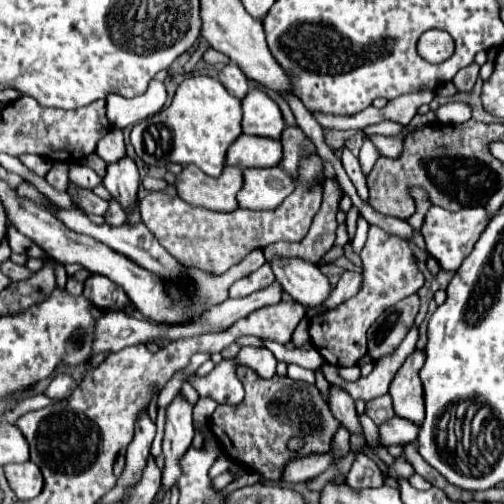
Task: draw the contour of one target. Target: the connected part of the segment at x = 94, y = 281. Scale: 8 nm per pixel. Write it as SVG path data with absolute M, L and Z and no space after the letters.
M92 275L86 281L84 287L86 299L90 299L92 305L96 305L102 311L124 311L130 305L130 299L126 299L126 293L116 283L110 283L104 275Z

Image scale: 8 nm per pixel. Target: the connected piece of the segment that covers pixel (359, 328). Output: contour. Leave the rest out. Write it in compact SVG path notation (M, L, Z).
M370 225L368 239L360 251L364 263L364 285L358 295L340 303L334 309L326 309L310 319L310 339L320 351L326 363L338 367L352 367L366 355L366 331L368 327L392 305L404 297L416 293L424 285L424 275L418 271L409 242L396 235L388 235L376 225Z

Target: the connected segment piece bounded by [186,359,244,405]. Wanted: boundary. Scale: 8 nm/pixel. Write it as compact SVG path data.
M224 359L206 377L196 377L196 373L190 373L186 381L198 391L200 397L210 397L216 403L230 401L230 405L238 405L244 399L244 389L236 377L234 359Z

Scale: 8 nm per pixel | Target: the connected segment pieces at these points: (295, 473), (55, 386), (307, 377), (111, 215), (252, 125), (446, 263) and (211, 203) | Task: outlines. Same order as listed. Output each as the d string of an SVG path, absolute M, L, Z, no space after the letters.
M330 453L298 457L298 459L290 461L290 463L284 467L282 481L286 481L286 483L296 483L296 481L312 479L312 477L320 475L322 471L326 471L326 469L330 467L330 461L332 461L332 455L330 455Z
M58 375L48 385L46 397L50 397L50 399L64 399L76 389L76 385L78 385L78 381L74 381L70 375Z
M288 365L288 377L296 379L296 381L306 381L306 383L314 385L314 371L298 367L298 365Z
M110 201L110 209L106 213L106 223L112 227L120 227L126 223L126 215L122 215L122 207L116 201Z
M250 89L246 97L242 99L242 133L246 135L258 135L258 137L270 137L278 139L278 135L284 131L284 119L274 103L272 97L268 97L260 89Z
M432 207L426 215L426 221L422 225L422 237L426 241L428 253L440 263L444 271L458 271L462 261L470 255L474 243L478 241L480 233L486 229L490 223L490 215L486 213L484 207L472 207L472 209L462 209L462 211L446 211L442 207Z
M184 165L176 175L176 193L194 207L212 211L236 211L236 193L242 187L242 169L224 167L220 177L208 177L194 165Z

